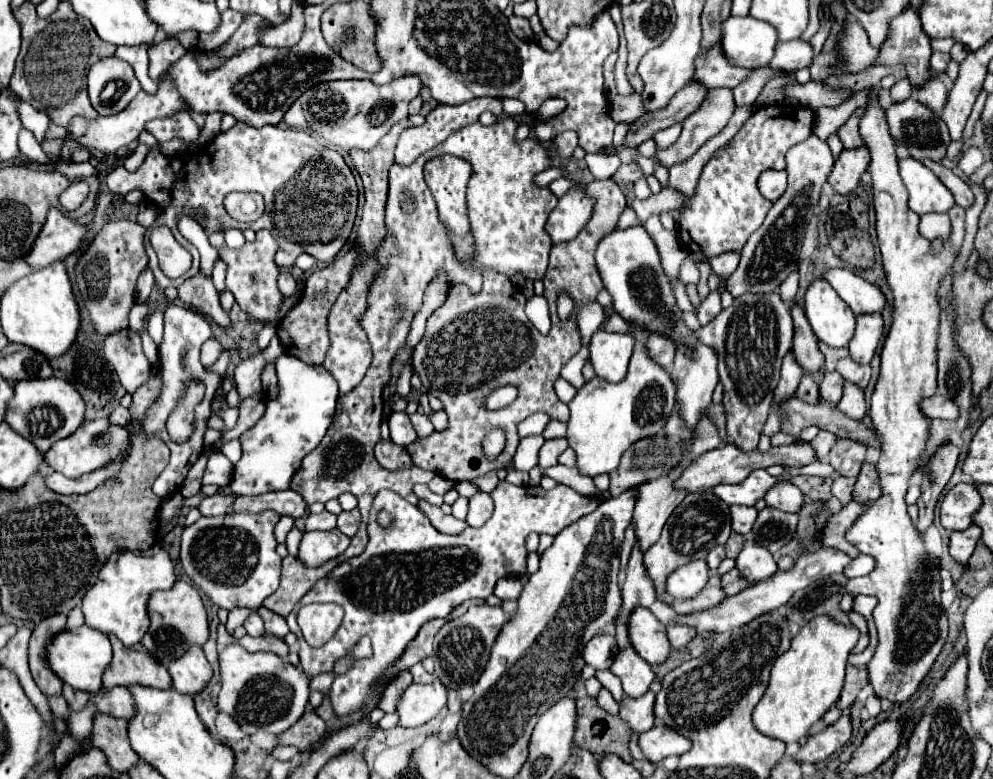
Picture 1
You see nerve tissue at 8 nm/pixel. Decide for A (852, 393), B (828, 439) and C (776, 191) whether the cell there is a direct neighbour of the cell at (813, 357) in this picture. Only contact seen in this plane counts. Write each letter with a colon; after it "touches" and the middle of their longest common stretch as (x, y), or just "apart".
A: apart
B: apart
C: apart

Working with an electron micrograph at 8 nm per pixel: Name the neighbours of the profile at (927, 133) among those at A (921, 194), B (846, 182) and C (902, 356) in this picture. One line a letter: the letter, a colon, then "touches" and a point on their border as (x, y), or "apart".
A: touches (916, 159)
B: apart
C: touches (887, 126)

